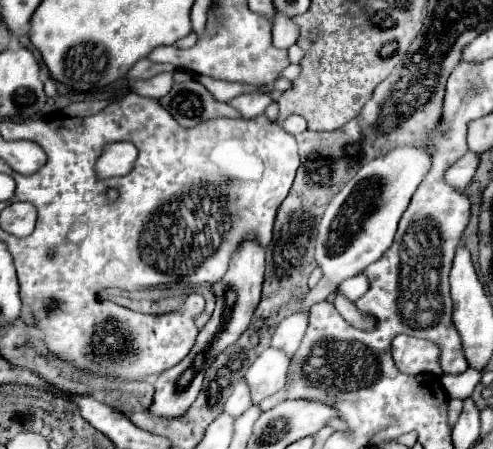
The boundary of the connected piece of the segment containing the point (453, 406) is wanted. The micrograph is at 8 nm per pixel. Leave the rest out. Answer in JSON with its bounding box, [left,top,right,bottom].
[448,399,463,429]

